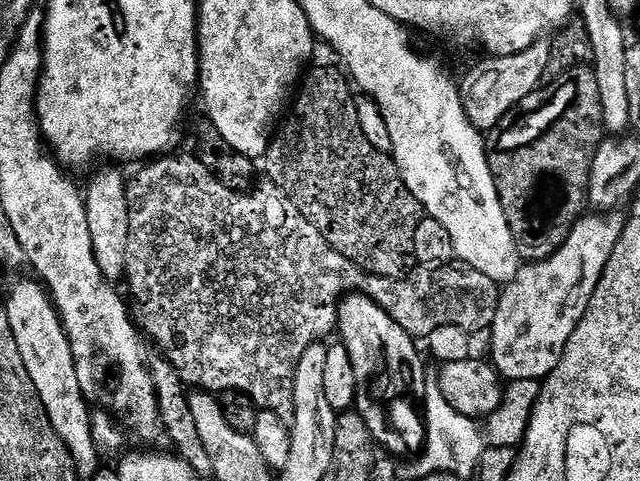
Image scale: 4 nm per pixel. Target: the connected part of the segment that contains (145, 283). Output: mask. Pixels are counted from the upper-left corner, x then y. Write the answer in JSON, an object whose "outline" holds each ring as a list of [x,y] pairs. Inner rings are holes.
{"outline":[[[174,155],[169,157],[158,157],[153,161],[147,162],[138,172],[127,182],[128,197],[128,224],[131,229],[128,232],[128,253],[125,282],[130,282],[129,298],[134,298],[132,315],[136,320],[137,326],[154,343],[158,343],[161,354],[174,368],[180,373],[183,383],[191,388],[197,389],[202,393],[221,393],[224,391],[242,391],[249,395],[251,401],[259,409],[276,413],[280,418],[287,421],[294,417],[294,378],[296,377],[296,365],[300,365],[300,357],[304,349],[313,343],[321,343],[329,340],[329,335],[335,334],[338,325],[338,304],[351,293],[361,293],[367,295],[400,329],[404,329],[409,335],[415,337],[428,337],[436,329],[444,329],[444,325],[456,325],[464,329],[466,334],[474,337],[477,331],[482,333],[489,332],[490,326],[494,323],[496,309],[498,308],[498,296],[500,294],[499,284],[492,281],[492,277],[484,277],[480,269],[472,269],[465,265],[451,265],[449,267],[432,267],[429,269],[415,269],[409,275],[401,279],[389,279],[379,275],[371,275],[357,267],[351,259],[344,257],[300,213],[300,209],[288,195],[281,189],[269,189],[262,191],[259,195],[255,193],[239,193],[232,189],[224,189],[212,173],[203,165],[201,158],[190,155]]]}

